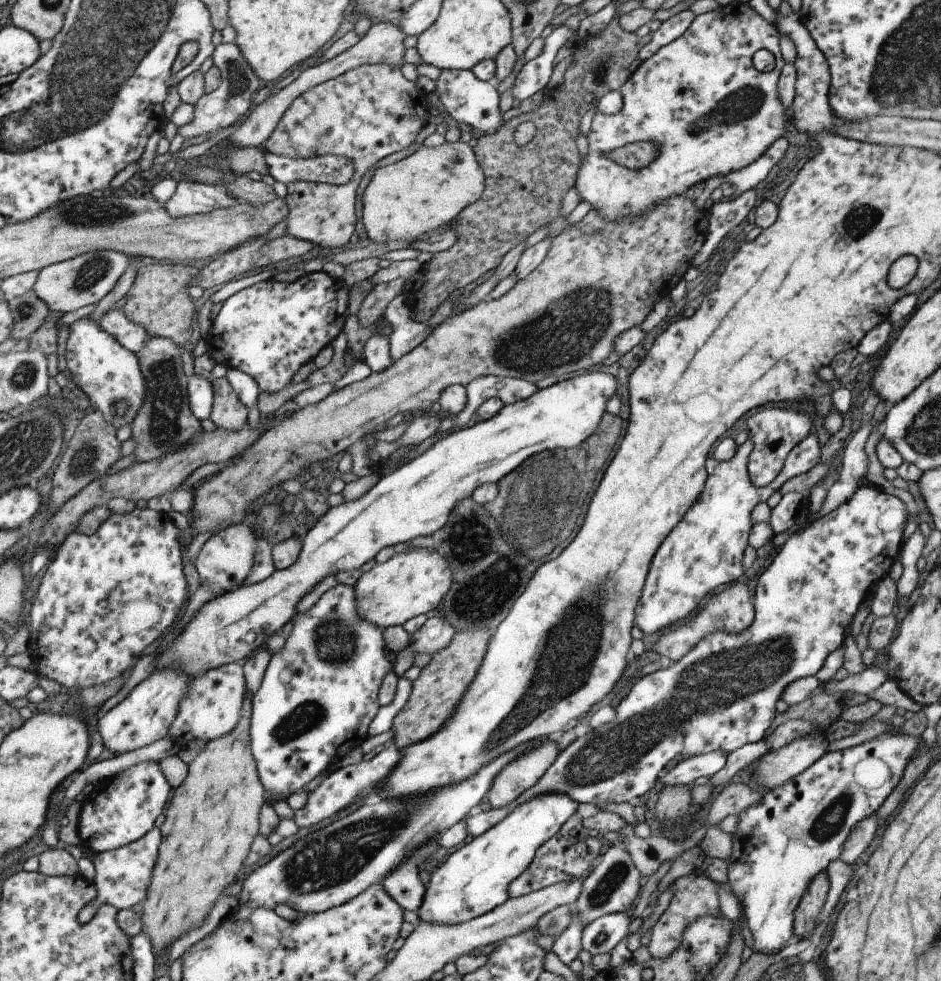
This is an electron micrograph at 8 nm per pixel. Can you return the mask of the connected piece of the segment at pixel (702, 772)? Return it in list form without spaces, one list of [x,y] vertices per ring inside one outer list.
[[[715,751],[695,755],[688,753],[687,758],[677,764],[660,777],[661,784],[665,787],[688,785],[697,780],[699,776],[710,777],[715,774],[727,760],[726,753]]]

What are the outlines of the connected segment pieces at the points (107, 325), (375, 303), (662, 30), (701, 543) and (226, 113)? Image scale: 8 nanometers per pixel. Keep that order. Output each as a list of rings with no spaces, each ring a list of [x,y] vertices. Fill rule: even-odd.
[[[114,306],[98,320],[98,326],[133,354],[137,354],[149,339],[155,338],[149,336],[141,325],[127,320],[122,311],[115,310]]]
[[[397,277],[384,283],[377,283],[359,305],[358,311],[355,314],[358,316],[359,323],[362,326],[369,326],[374,321],[381,319],[387,304],[395,296],[401,294],[404,286],[405,279],[403,277]]]
[[[685,10],[681,11],[679,14],[676,13],[675,15],[668,17],[665,21],[660,22],[659,27],[652,32],[651,40],[649,40],[648,44],[639,49],[639,60],[644,61],[659,47],[662,47],[668,42],[675,40],[678,36],[681,36],[681,34],[689,28],[693,17],[694,16],[691,11]]]
[[[807,435],[787,453],[777,476],[764,487],[756,487],[748,479],[746,460],[752,451],[749,439],[740,444],[727,461],[717,461],[713,457],[705,460],[707,480],[697,502],[657,548],[647,572],[645,586],[634,610],[635,626],[642,634],[659,632],[661,628],[693,615],[705,596],[743,579],[741,555],[748,545],[751,509],[758,502],[766,502],[786,480],[813,468],[819,462],[819,449],[816,436]]]
[[[220,43],[211,51],[212,65],[220,72],[220,83],[215,90],[203,93],[193,105],[193,118],[183,126],[178,126],[175,134],[183,138],[195,136],[211,136],[227,128],[239,120],[243,114],[248,114],[252,108],[252,96],[258,87],[262,86],[261,80],[245,62],[240,50],[233,43]]]

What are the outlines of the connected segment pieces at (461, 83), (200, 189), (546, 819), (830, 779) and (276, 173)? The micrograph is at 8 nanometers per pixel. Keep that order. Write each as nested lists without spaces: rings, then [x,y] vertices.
[[[441,69],[435,80],[434,92],[441,103],[441,111],[446,112],[455,122],[469,124],[482,134],[494,133],[501,122],[500,96],[491,84],[480,81],[470,70]]]
[[[179,180],[164,209],[173,217],[208,213],[213,209],[229,209],[239,205],[236,198],[230,197],[215,185],[199,181]]]
[[[544,794],[533,797],[516,807],[511,807],[510,811],[497,824],[474,836],[461,848],[457,848],[447,856],[443,864],[433,871],[425,886],[421,904],[415,912],[420,922],[432,925],[456,925],[477,918],[503,904],[509,897],[507,894],[509,883],[513,882],[531,864],[537,848],[557,832],[569,815],[576,812],[578,804],[564,794]]]
[[[881,735],[858,745],[838,751],[826,752],[799,774],[783,784],[762,792],[761,798],[738,812],[735,831],[729,834],[731,852],[726,858],[726,883],[732,894],[744,907],[742,914],[751,931],[756,951],[775,954],[792,942],[792,924],[797,902],[801,900],[809,882],[827,868],[831,860],[837,860],[843,842],[851,828],[873,814],[889,792],[897,786],[904,768],[913,758],[911,754],[923,742],[915,735]]]
[[[262,147],[267,172],[275,181],[292,183],[303,179],[312,183],[342,185],[351,180],[354,164],[343,155],[321,155],[306,159],[284,157],[273,154]]]

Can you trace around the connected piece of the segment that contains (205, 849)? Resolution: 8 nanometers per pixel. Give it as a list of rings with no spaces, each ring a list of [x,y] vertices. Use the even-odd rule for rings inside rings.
[[[244,690],[240,717],[232,732],[225,737],[206,742],[204,750],[188,764],[188,773],[184,781],[174,788],[171,794],[172,799],[169,800],[165,820],[159,828],[161,833],[161,844],[158,844],[159,854],[153,866],[151,882],[147,886],[147,896],[143,900],[143,916],[141,916],[141,924],[143,924],[141,932],[149,938],[153,954],[163,952],[181,934],[203,924],[217,896],[235,878],[241,864],[257,866],[265,862],[263,858],[271,852],[267,838],[258,834],[258,812],[265,798],[248,738],[250,700],[251,696]]]

